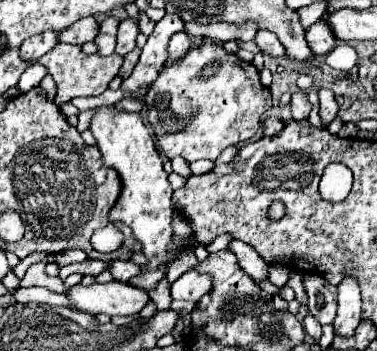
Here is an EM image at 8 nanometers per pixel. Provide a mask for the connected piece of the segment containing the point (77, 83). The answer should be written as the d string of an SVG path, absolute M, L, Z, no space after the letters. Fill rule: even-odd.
M58 44L52 48L52 52L44 54L40 60L40 64L44 64L48 68L48 72L56 78L57 94L54 102L58 106L62 106L64 102L72 100L74 96L100 96L110 80L118 74L120 66L122 66L122 56L118 56L116 52L110 56L100 56L100 54L84 54L78 46L70 46L70 44Z

